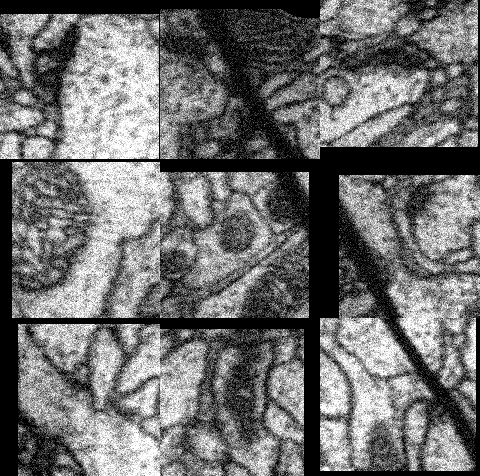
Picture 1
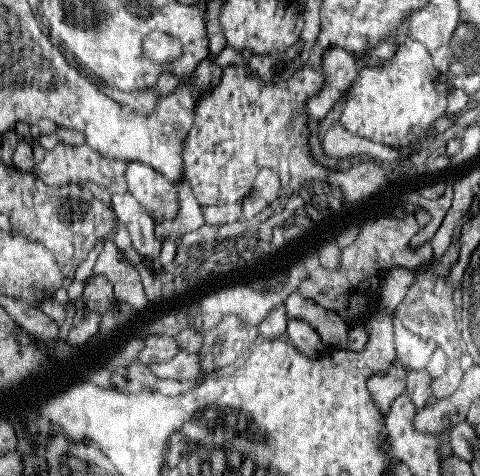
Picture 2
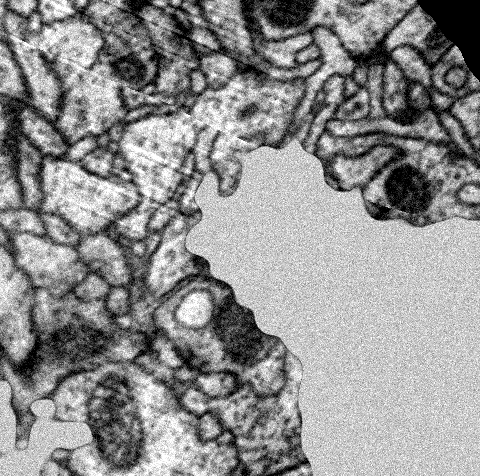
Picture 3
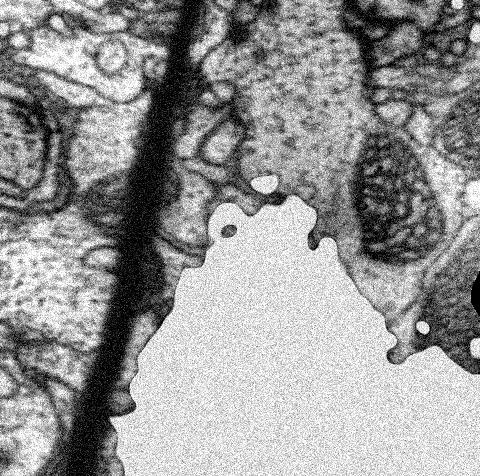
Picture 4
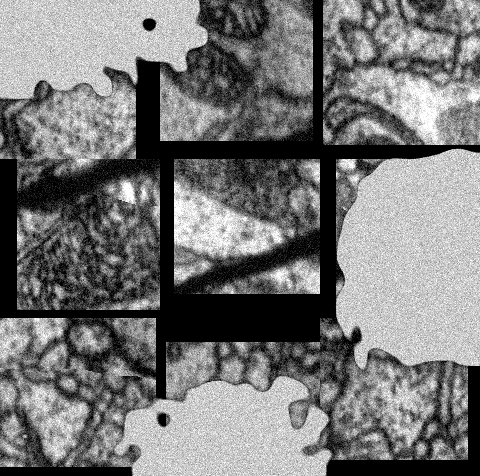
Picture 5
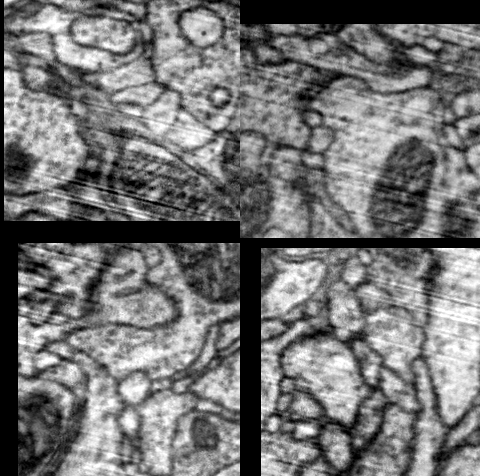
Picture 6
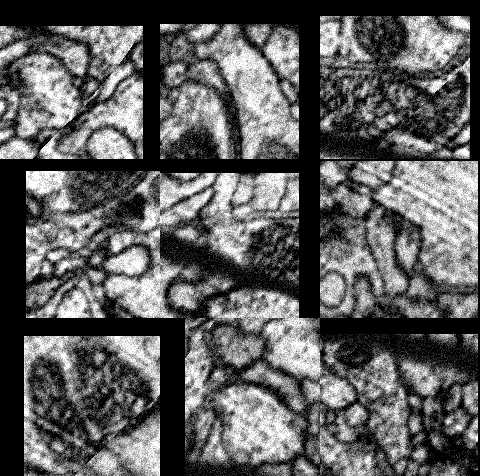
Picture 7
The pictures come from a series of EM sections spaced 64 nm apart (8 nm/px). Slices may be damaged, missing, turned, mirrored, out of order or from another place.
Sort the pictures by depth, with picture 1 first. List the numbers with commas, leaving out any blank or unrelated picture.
1, 4, 2, 7, 5, 6, 3

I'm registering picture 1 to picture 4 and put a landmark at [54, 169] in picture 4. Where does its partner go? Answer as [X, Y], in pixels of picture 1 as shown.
[405, 242]

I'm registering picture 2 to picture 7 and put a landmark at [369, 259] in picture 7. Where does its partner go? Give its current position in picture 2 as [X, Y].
[324, 307]

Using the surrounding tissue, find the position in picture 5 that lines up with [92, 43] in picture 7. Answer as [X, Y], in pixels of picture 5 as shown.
[377, 427]

